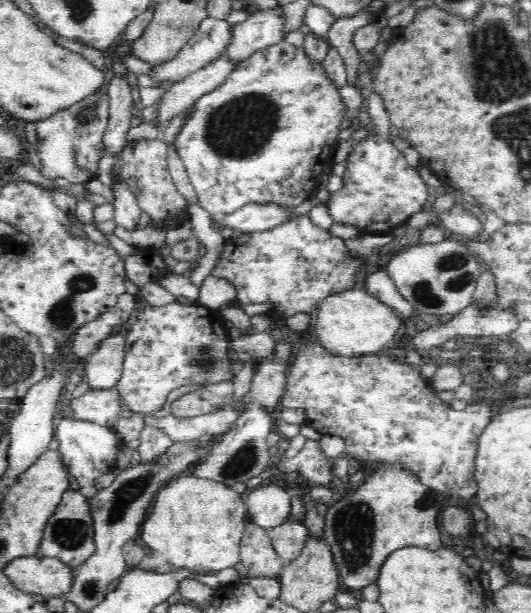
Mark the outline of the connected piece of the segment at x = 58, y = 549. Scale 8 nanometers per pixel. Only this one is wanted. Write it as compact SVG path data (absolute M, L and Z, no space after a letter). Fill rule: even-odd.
M69 487L43 525L32 556L39 559L54 558L74 575L79 566L93 554L95 547L93 513L89 499L81 494L79 489L74 490Z

